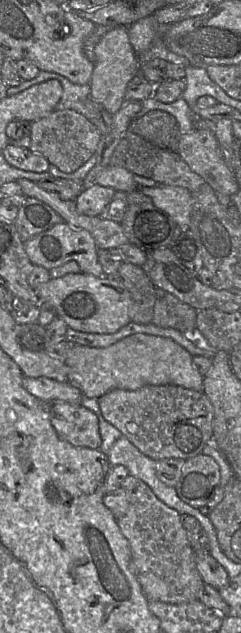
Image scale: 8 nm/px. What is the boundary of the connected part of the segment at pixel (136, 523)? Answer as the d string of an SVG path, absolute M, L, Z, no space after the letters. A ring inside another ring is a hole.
M131 475L121 484L129 506L124 516L117 520L118 527L131 548L131 570L141 585L146 598L168 604L183 604L199 599L204 582L196 568L196 555L182 526L180 514L160 501L149 486Z

